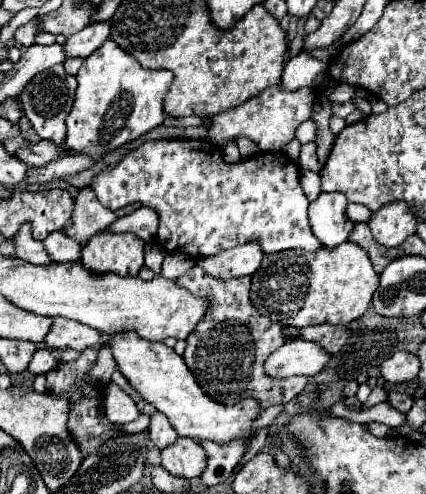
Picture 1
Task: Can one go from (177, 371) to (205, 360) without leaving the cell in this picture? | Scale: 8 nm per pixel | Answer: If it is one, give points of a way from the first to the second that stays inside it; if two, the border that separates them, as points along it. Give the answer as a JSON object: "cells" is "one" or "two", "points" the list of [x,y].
{"cells":"two","points":[[182,356],[200,388],[214,402],[219,402],[226,406],[235,406],[241,401],[254,399],[258,401],[261,411]]}

